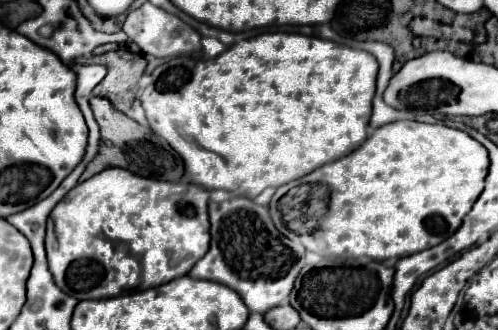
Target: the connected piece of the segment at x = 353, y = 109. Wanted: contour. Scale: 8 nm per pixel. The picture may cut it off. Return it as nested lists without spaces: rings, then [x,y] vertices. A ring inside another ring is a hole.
[[[275,32],[275,34],[259,34],[255,38],[243,40],[231,48],[227,48],[223,54],[215,58],[195,58],[195,56],[179,56],[171,58],[163,70],[163,74],[155,80],[155,84],[147,86],[141,94],[141,104],[147,112],[149,126],[155,134],[165,138],[169,146],[183,158],[185,164],[185,178],[187,182],[195,186],[203,186],[207,190],[227,190],[237,196],[255,198],[259,196],[267,186],[279,188],[287,182],[299,180],[305,174],[317,170],[319,166],[327,162],[335,162],[349,152],[353,152],[357,146],[363,144],[367,138],[367,124],[371,118],[371,98],[375,94],[375,78],[377,78],[377,62],[371,58],[371,54],[363,50],[355,50],[343,44],[335,44],[329,40],[313,38],[313,36],[301,36],[301,34],[287,34],[287,32]]]

